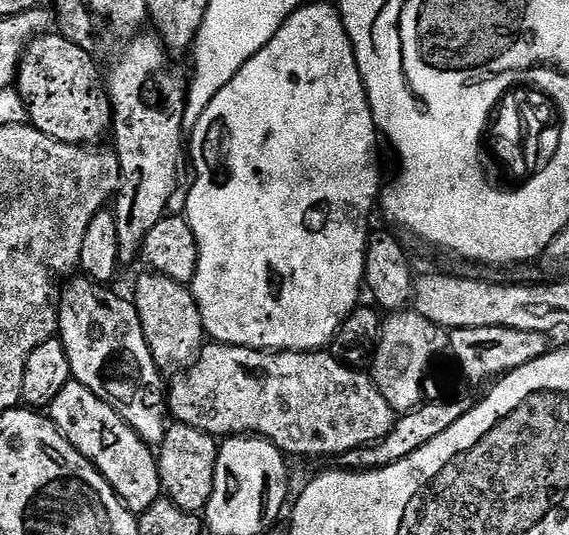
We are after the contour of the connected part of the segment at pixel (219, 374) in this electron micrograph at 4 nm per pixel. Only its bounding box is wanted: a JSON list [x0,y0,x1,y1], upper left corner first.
[168,342,396,458]

